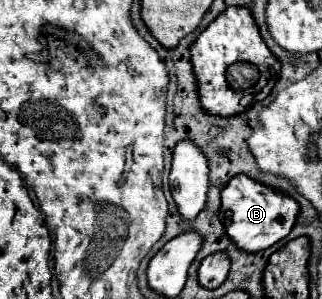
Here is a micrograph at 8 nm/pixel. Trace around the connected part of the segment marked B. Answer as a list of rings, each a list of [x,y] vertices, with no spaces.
[[[235,176],[227,188],[221,192],[219,220],[223,222],[225,234],[243,252],[261,252],[281,238],[285,238],[299,214],[299,204],[289,196],[283,196],[247,176]]]

